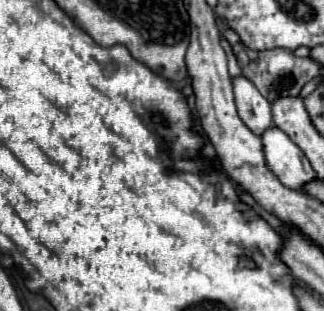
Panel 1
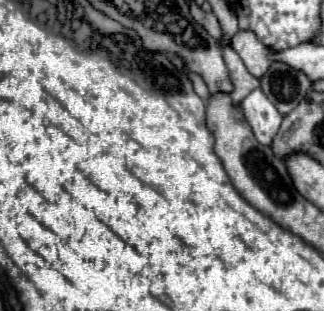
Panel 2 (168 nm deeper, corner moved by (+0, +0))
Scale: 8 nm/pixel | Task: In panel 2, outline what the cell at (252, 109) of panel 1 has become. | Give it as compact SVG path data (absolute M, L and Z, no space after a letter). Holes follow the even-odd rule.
M260 88L252 90L240 102L240 108L242 108L244 118L250 124L256 140L260 144L270 146L282 124L282 114L274 108L274 104L264 96L264 92Z

